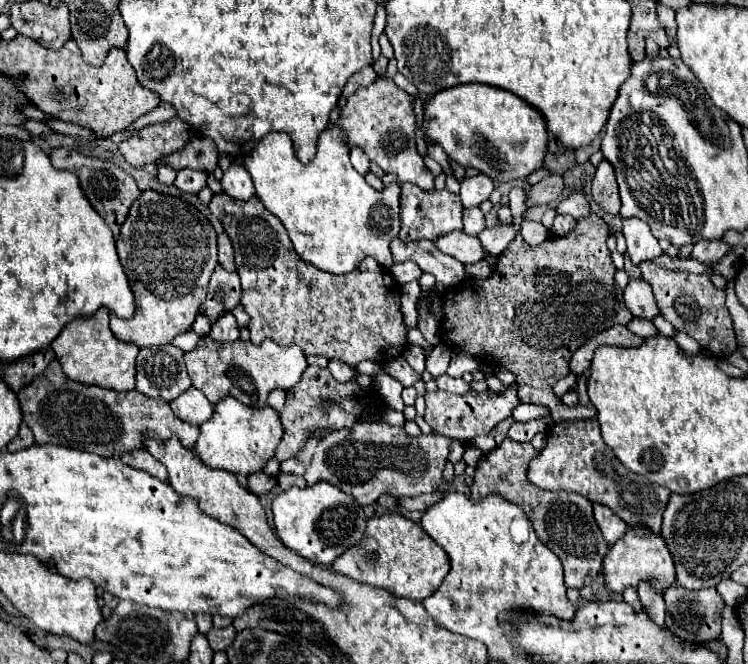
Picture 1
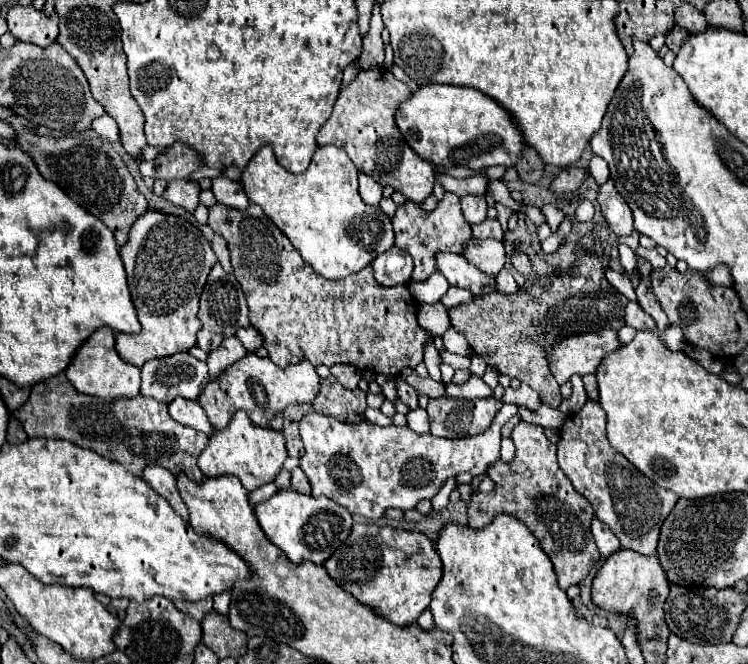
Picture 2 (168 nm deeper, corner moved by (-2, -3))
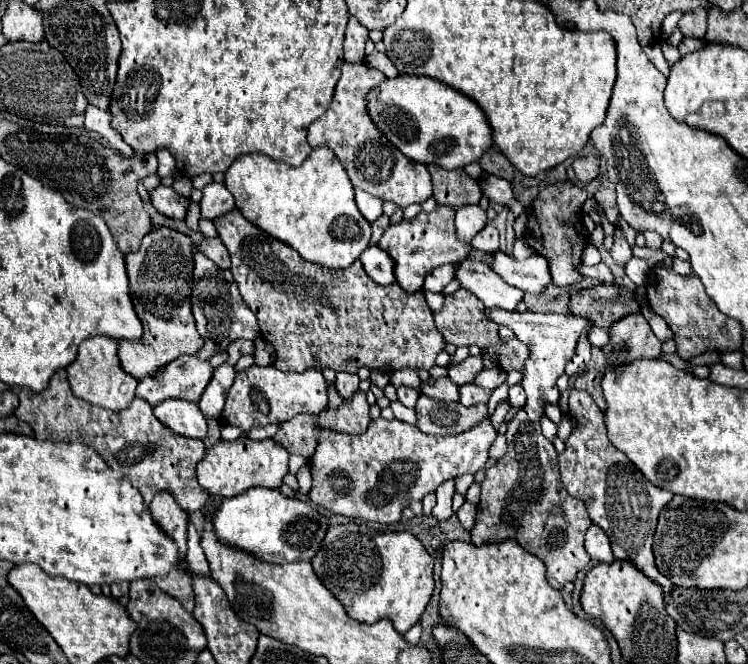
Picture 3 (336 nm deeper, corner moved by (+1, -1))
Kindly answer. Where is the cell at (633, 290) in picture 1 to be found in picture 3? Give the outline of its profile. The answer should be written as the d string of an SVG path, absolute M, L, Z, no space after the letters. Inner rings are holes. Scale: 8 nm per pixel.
M641 313L625 315L609 329L609 353L605 355L607 363L623 365L639 357L659 357L661 355L661 341L651 331L647 319Z

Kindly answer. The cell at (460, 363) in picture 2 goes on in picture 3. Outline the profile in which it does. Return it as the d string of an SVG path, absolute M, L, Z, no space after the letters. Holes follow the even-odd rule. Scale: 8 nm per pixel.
M495 367L495 369L483 369L481 373L477 373L477 377L475 377L473 383L493 391L495 387L499 387L505 381L507 381L507 373L503 373L503 369L499 369L499 367Z

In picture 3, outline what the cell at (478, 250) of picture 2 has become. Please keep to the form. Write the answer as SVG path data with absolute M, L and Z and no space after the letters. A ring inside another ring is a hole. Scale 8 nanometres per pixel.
M501 251L493 253L491 259L493 259L491 269L495 273L499 273L499 277L503 277L503 281L507 281L513 287L519 287L521 291L529 291L529 293L537 295L551 281L547 259L539 257L537 253L521 263Z

